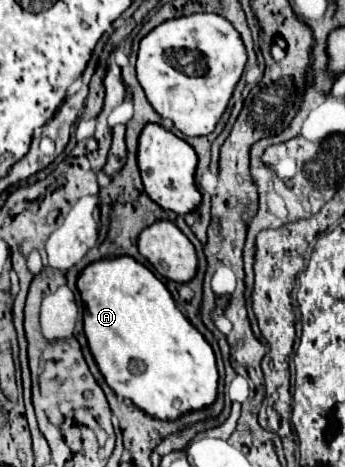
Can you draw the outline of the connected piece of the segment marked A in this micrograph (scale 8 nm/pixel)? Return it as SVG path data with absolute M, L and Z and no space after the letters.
M131 256L101 258L85 266L77 278L77 290L85 304L83 324L89 350L105 382L117 396L129 398L141 410L161 420L175 420L189 410L199 410L215 402L219 380L215 354L199 330L179 312L165 284L149 268Z

